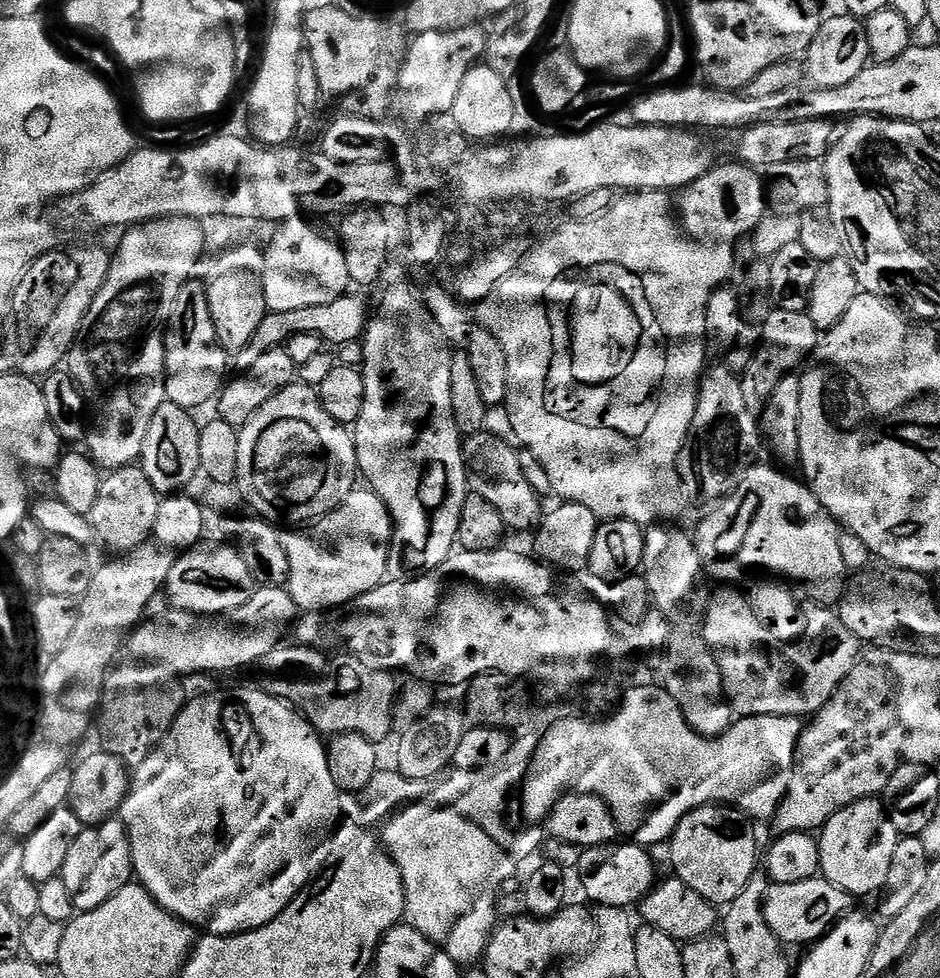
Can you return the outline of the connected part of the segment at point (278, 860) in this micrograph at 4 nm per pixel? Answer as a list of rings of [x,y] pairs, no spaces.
[[[261,687],[236,688],[233,692],[212,692],[209,696],[196,696],[193,700],[191,697],[185,703],[178,718],[164,736],[164,741],[149,754],[146,762],[142,762],[135,769],[128,797],[124,799],[118,816],[123,820],[124,829],[128,831],[130,838],[135,879],[152,895],[154,902],[158,902],[158,906],[209,936],[240,936],[244,932],[253,932],[274,922],[274,918],[278,918],[278,914],[282,914],[282,910],[290,906],[293,898],[300,895],[324,871],[338,832],[336,823],[341,823],[342,820],[341,795],[334,786],[334,777],[330,775],[328,744],[313,724],[292,705],[274,698]]]

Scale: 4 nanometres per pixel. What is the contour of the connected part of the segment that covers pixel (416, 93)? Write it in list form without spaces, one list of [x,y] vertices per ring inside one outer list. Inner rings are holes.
[[[473,26],[470,28],[455,28],[449,32],[421,32],[409,43],[408,50],[404,55],[404,66],[400,71],[399,82],[396,84],[396,91],[394,93],[394,108],[395,111],[400,111],[402,115],[408,120],[424,120],[427,116],[444,116],[447,117],[451,113],[454,102],[458,99],[458,90],[462,87],[462,78],[466,78],[466,74],[470,74],[472,68],[477,67],[485,59],[488,51],[488,36],[483,27]]]

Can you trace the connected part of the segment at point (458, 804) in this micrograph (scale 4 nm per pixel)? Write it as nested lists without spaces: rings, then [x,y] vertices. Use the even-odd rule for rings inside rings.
[[[517,735],[510,746],[510,754],[506,754],[502,762],[498,762],[492,768],[481,768],[479,772],[456,770],[452,772],[454,774],[449,780],[444,778],[436,784],[441,783],[436,788],[435,803],[453,809],[470,822],[482,826],[482,830],[486,830],[486,834],[490,834],[490,838],[494,838],[494,842],[502,846],[504,853],[513,862],[528,860],[535,852],[537,855],[546,843],[546,832],[543,827],[524,826],[521,832],[515,832],[514,829],[508,828],[507,822],[504,821],[508,816],[508,799],[511,798],[512,791],[514,796],[517,789],[523,785],[524,778],[532,765],[532,759],[536,756],[536,747],[539,746],[540,739],[539,735]]]

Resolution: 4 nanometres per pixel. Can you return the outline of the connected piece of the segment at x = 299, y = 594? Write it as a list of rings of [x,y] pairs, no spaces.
[[[352,491],[333,512],[327,512],[325,516],[321,516],[307,530],[288,530],[282,535],[282,546],[290,562],[290,574],[286,587],[301,613],[326,612],[329,608],[343,608],[354,598],[385,583],[389,575],[387,574],[388,555],[393,555],[394,552],[392,513],[388,511],[384,500],[377,492],[360,491]]]

